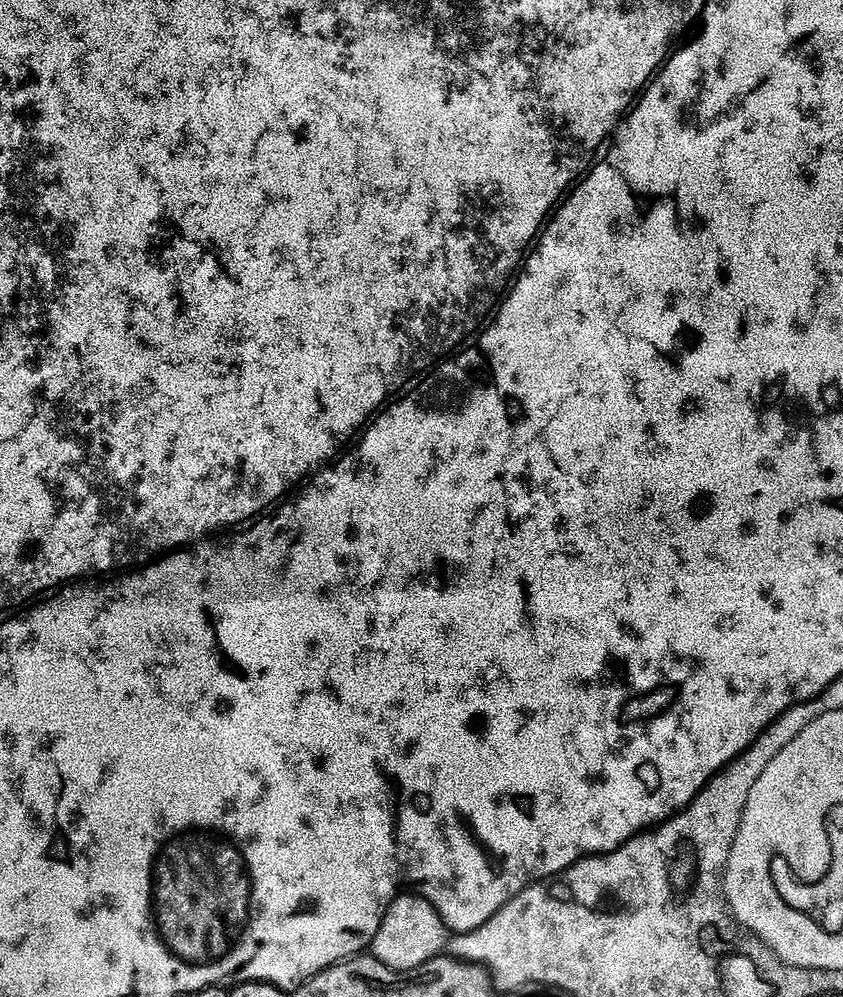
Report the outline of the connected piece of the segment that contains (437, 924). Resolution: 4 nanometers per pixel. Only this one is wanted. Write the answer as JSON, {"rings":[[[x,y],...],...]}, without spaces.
{"rings":[[[402,894],[388,905],[370,950],[376,960],[388,969],[394,969],[396,972],[415,972],[418,966],[441,955],[447,947],[447,941],[447,928],[432,904],[419,895]]]}

